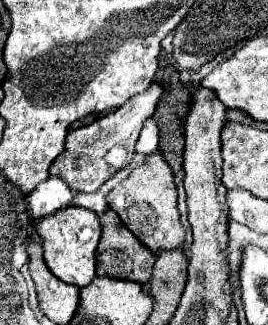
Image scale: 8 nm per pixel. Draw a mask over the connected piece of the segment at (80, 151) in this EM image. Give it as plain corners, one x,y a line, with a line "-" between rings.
152,83
146,93
130,97
120,109
96,119
86,127
70,131
66,137
64,153
60,153
60,157
56,157
56,161
50,165
50,175
64,179
72,191
92,193
100,189
102,183
106,183
112,175
116,175
120,169
132,163
132,157
136,153
134,149
136,139
142,131
144,121
152,117
160,97
162,97
162,87

